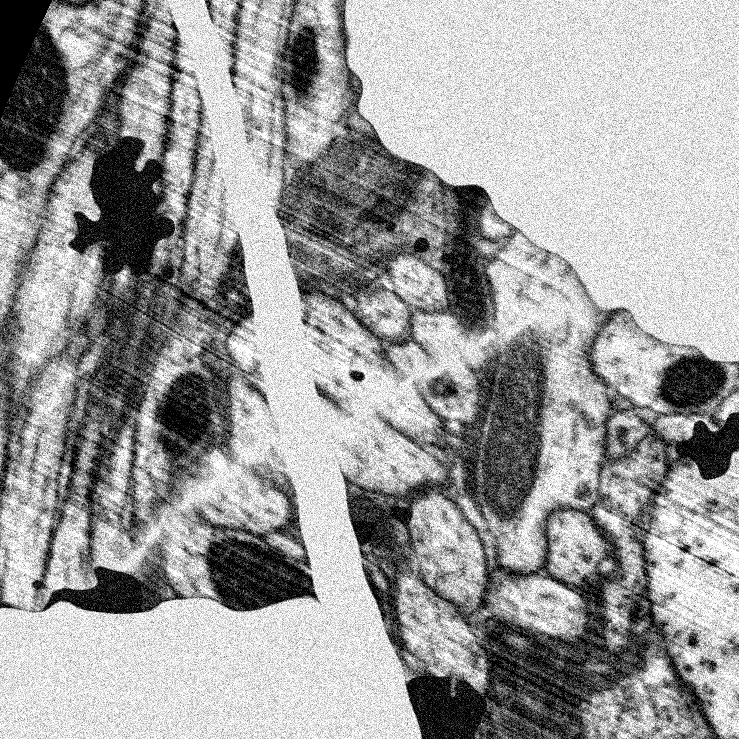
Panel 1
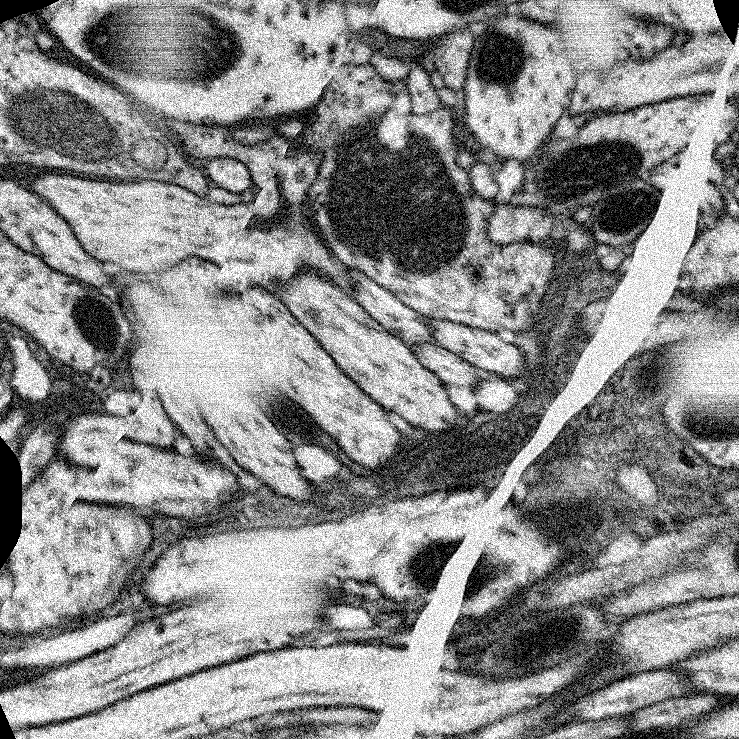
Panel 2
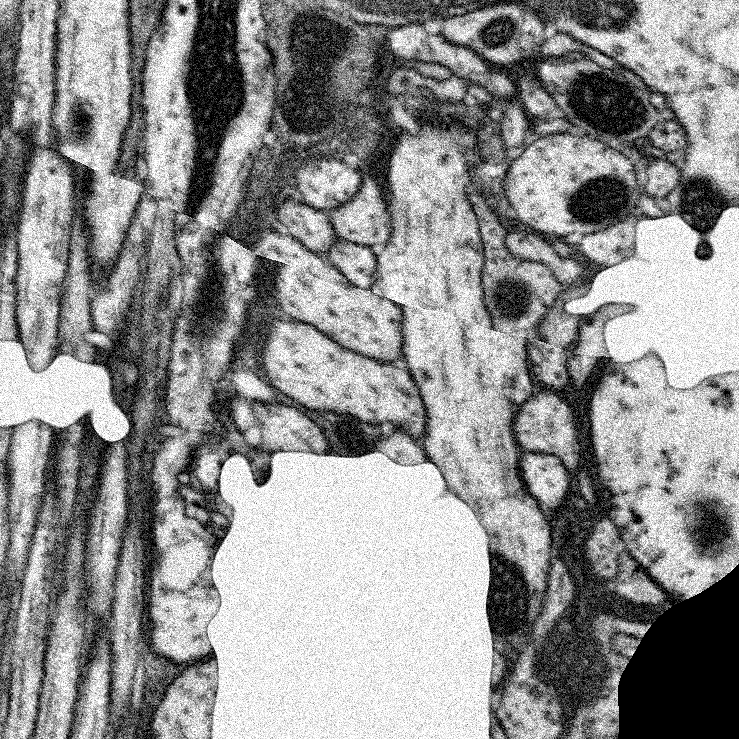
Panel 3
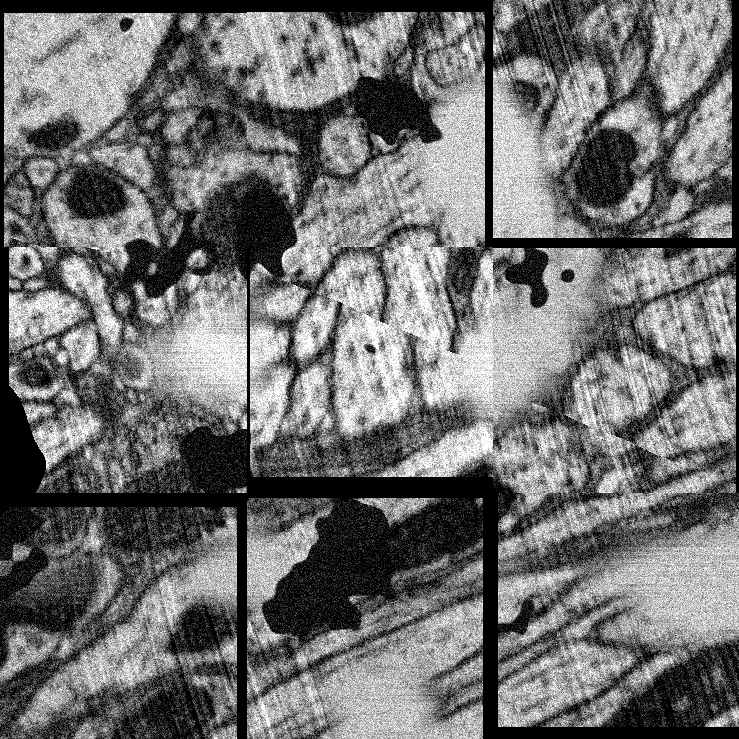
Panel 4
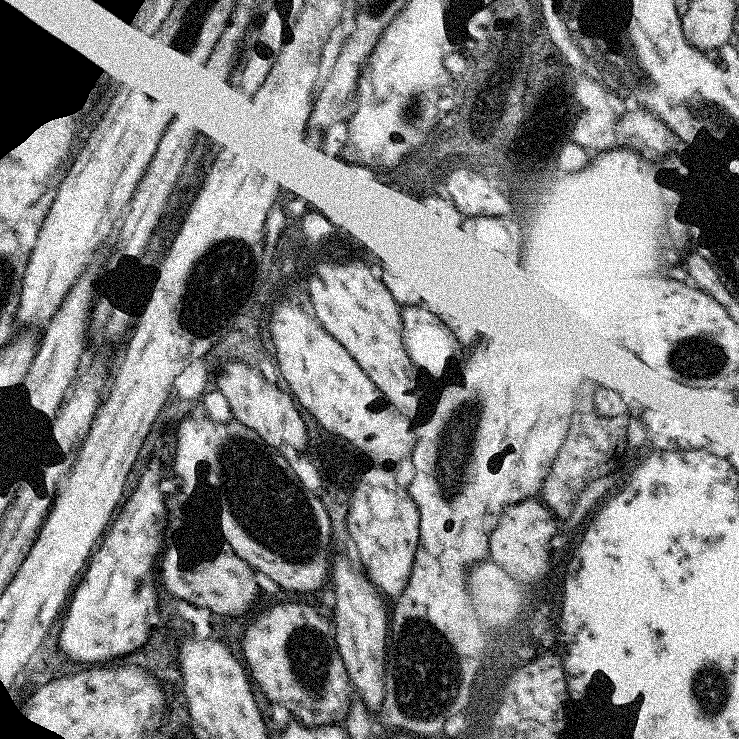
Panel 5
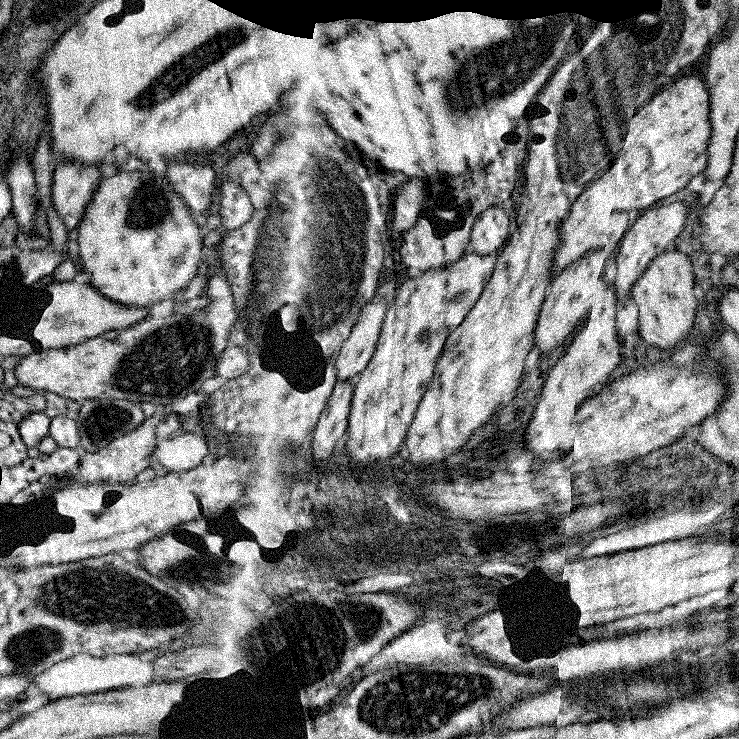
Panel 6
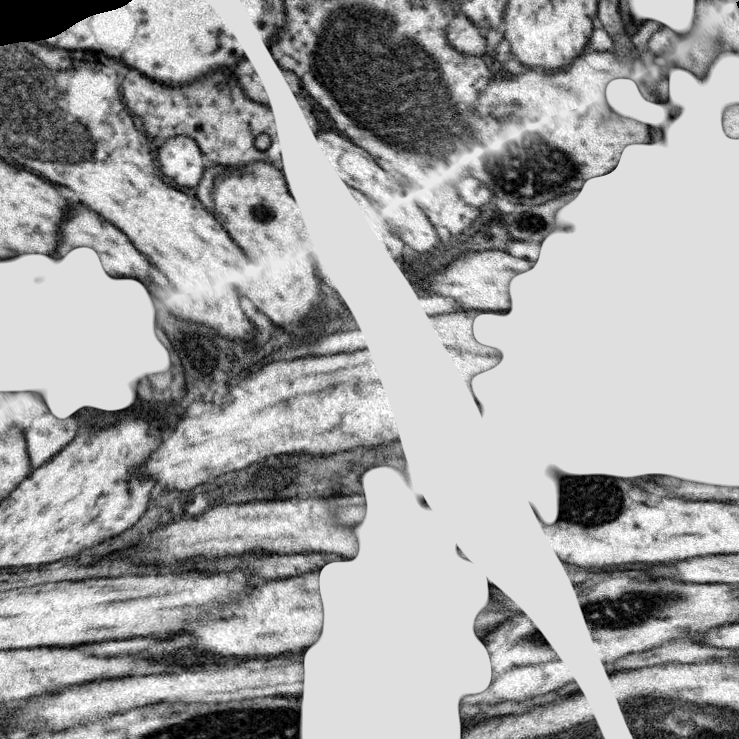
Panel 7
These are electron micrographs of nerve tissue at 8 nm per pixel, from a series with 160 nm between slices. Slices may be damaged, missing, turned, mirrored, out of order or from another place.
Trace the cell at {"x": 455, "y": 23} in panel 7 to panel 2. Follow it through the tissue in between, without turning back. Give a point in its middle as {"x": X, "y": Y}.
{"x": 425, "y": 100}

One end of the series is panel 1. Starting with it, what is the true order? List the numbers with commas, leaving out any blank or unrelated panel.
1, 5, 3, 4, 2, 6, 7

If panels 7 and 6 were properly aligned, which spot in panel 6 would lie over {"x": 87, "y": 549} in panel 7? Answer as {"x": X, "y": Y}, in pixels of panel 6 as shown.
{"x": 729, "y": 466}

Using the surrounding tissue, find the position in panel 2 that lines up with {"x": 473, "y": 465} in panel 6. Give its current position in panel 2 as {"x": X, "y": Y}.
{"x": 302, "y": 424}

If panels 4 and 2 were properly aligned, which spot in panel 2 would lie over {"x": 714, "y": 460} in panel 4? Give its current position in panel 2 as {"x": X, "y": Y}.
{"x": 140, "y": 700}

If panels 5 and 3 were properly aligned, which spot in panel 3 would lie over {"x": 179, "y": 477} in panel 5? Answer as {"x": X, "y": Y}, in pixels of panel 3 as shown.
{"x": 186, "y": 501}

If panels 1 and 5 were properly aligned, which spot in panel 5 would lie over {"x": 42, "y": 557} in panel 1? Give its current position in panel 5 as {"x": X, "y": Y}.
{"x": 39, "y": 379}

